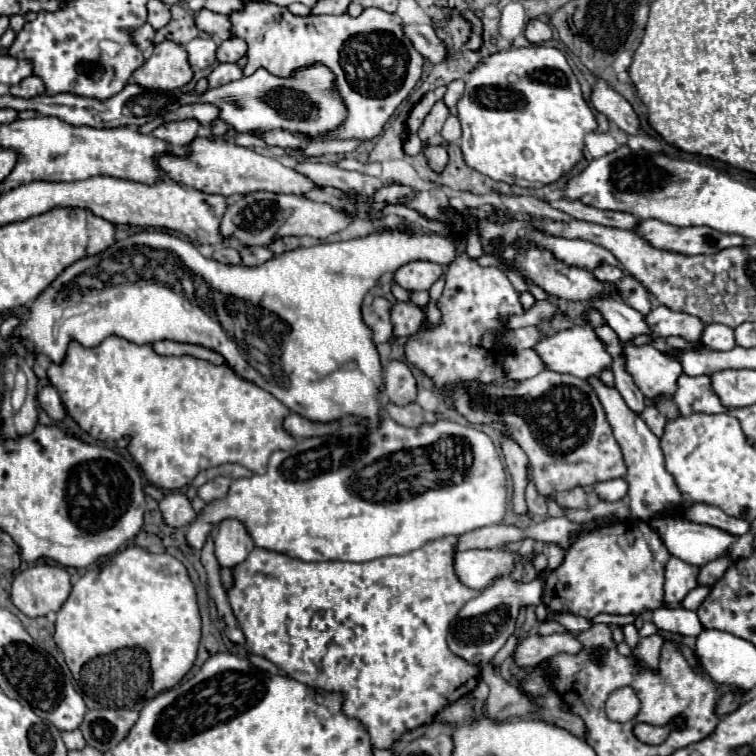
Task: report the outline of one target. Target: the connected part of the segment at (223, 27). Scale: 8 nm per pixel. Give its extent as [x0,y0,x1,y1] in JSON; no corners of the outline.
[194,10,230,40]

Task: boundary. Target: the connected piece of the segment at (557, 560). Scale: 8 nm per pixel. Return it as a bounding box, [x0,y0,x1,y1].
[546,544,564,570]

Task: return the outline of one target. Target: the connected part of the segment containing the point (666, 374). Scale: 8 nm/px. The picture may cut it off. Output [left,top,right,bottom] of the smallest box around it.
[624,342,682,398]

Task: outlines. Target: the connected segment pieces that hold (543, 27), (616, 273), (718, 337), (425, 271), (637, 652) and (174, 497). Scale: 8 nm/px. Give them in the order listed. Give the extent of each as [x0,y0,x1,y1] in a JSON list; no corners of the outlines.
[[524,18,552,44],[594,264,624,284],[700,324,736,350],[394,262,442,292],[634,634,664,670],[158,492,196,527]]

